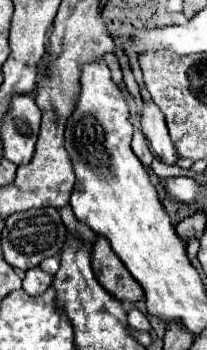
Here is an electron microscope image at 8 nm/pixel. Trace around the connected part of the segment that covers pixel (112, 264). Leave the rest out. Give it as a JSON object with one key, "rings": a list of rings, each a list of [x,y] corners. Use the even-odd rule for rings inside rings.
{"rings":[[[97,236],[93,250],[91,250],[91,266],[99,280],[99,284],[117,300],[137,302],[143,298],[143,290],[139,282],[125,270],[123,262],[117,258],[117,254],[111,250],[109,240],[103,236]]]}

